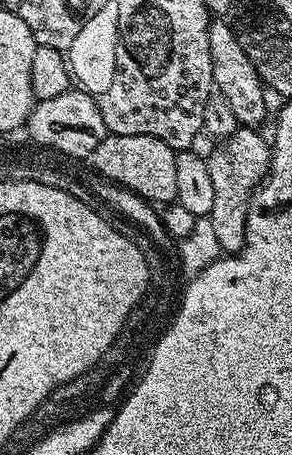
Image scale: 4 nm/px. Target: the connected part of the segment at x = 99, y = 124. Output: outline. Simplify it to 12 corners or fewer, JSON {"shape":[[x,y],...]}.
{"shape":[[81,88],[41,99],[25,129],[74,158],[108,133],[97,98]]}

